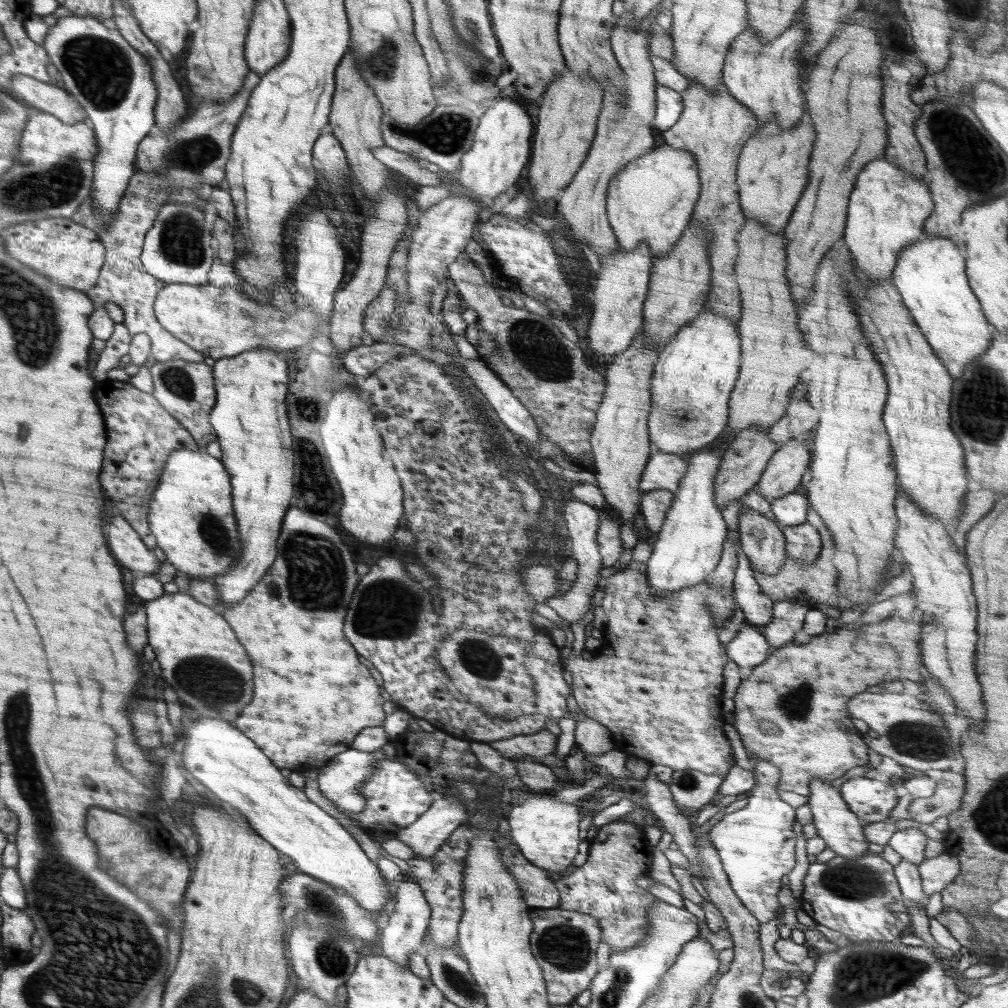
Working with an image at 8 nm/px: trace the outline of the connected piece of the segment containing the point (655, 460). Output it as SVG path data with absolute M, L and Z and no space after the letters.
M652 451L642 471L638 488L642 493L654 489L668 489L676 494L676 489L686 473L686 467L688 462L678 455Z

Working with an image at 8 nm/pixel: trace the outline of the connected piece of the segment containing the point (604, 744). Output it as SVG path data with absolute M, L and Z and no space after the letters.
M590 717L577 721L575 744L587 755L602 755L615 749L610 731Z

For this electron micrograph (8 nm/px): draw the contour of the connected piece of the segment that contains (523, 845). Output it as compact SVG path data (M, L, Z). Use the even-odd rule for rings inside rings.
M528 794L526 799L514 802L513 807L508 818L512 840L530 863L550 872L564 872L573 864L574 857L579 851L580 822L583 818L581 809L576 804L562 802L549 794Z

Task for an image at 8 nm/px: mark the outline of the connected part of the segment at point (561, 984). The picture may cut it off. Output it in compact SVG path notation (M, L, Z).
M529 908L533 922L530 935L531 951L542 969L548 1002L551 1005L570 1005L584 990L588 990L597 975L597 948L602 940L598 920L589 914L561 909Z

